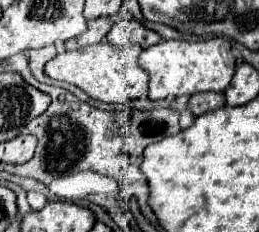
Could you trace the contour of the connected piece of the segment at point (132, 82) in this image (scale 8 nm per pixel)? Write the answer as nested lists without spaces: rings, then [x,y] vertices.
[[[102,41],[98,45],[88,45],[84,49],[66,51],[66,53],[56,55],[52,61],[46,63],[44,73],[50,79],[76,85],[90,99],[124,105],[128,101],[142,99],[148,95],[148,73],[140,71],[140,67],[136,63],[140,53],[142,53],[142,49],[136,45],[110,47],[108,41]]]

